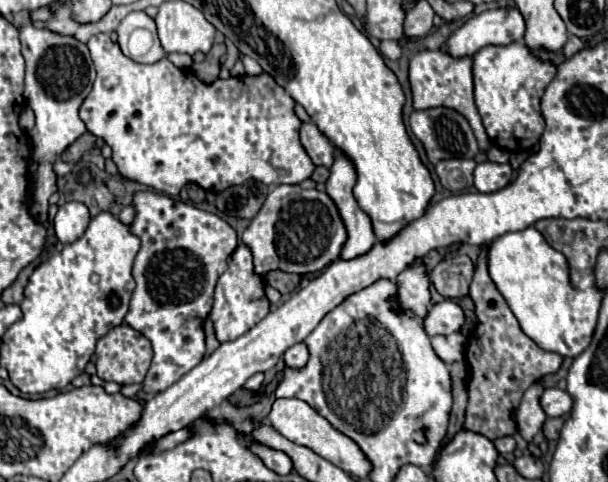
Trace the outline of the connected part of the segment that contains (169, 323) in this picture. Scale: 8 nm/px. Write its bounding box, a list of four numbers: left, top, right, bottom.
[126,192,238,394]

